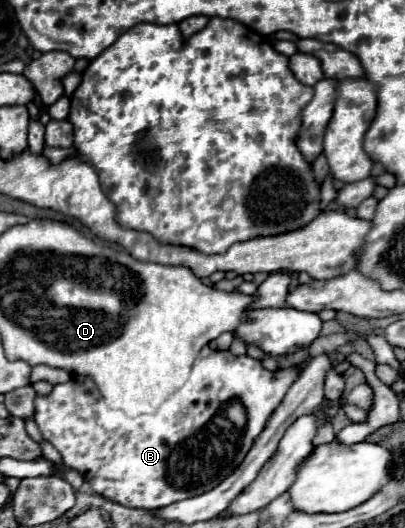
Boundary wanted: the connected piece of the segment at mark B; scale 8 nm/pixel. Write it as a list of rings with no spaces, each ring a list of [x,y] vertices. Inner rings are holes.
[[[203,346],[187,382],[177,388],[155,414],[139,414],[131,418],[123,410],[111,410],[103,402],[95,382],[89,376],[75,376],[65,384],[53,386],[47,396],[37,394],[35,422],[43,438],[59,450],[63,464],[71,470],[77,470],[97,494],[127,508],[157,510],[173,502],[199,496],[223,482],[223,478],[227,478],[227,474],[231,474],[239,462],[243,462],[251,442],[267,424],[271,410],[279,406],[283,394],[297,376],[297,370],[279,370],[273,374],[265,370],[259,360],[249,356],[233,356],[229,350],[211,350],[209,346]],[[233,402],[239,402],[245,412],[243,426],[227,420],[227,408]]]

